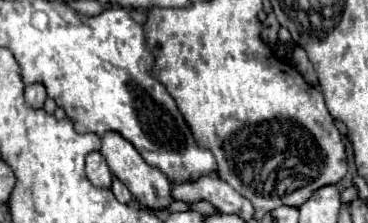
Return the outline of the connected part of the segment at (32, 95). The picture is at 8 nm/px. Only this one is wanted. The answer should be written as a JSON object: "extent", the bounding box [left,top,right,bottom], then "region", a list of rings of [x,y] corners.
{"extent":[26,83,46,105],"region":[[[32,83],[26,87],[26,101],[30,101],[30,105],[44,105],[46,101],[46,89],[42,83]]]}

